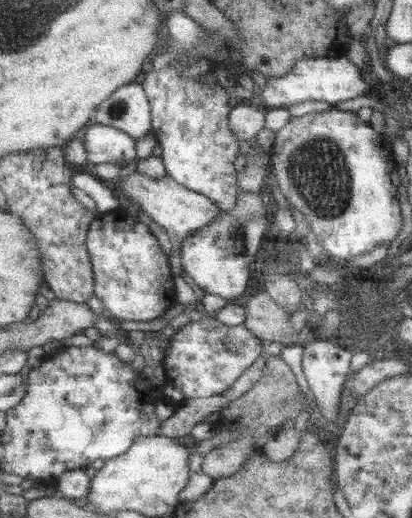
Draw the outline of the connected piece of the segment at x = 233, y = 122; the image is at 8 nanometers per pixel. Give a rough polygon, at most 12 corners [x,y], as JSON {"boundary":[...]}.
{"boundary":[[247,102],[228,112],[230,130],[250,141],[263,128],[266,111]]}

